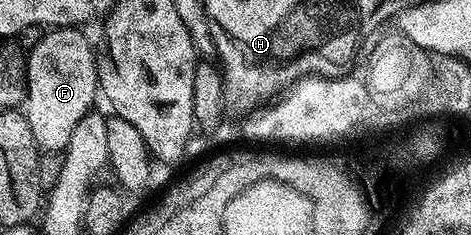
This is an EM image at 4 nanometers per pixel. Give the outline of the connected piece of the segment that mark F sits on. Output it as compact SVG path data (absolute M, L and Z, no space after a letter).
M55 27L44 32L39 41L26 54L27 58L27 99L25 116L33 131L33 139L41 143L44 150L64 148L73 135L73 127L81 123L83 116L92 108L97 97L97 53L91 50L87 37L75 27Z

